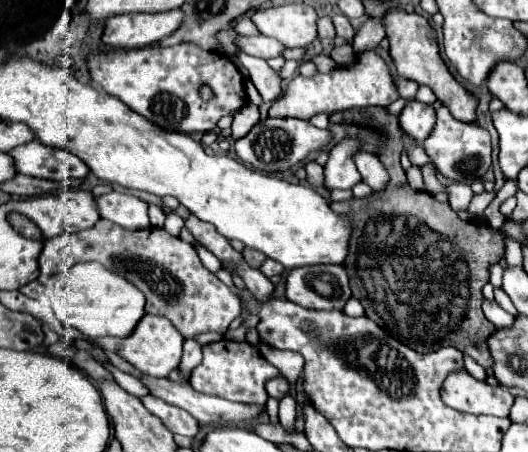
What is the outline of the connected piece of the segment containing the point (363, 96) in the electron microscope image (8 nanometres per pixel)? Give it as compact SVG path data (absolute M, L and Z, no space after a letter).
M367 51L357 57L355 67L351 69L335 69L333 73L319 73L311 79L297 75L289 81L287 91L271 105L269 117L297 117L311 119L317 113L335 113L351 107L371 107L371 105L391 105L399 97L399 91L393 83L393 77L385 65L385 61L375 53Z

